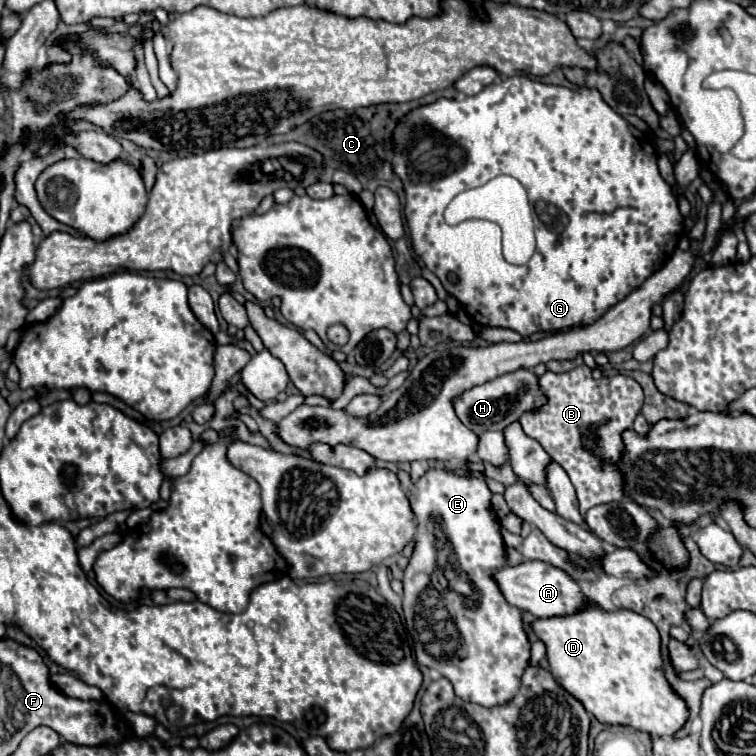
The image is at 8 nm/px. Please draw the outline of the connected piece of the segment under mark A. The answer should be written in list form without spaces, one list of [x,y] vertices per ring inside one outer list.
[[[524,562],[520,566],[504,566],[500,572],[496,572],[496,582],[500,584],[500,590],[504,598],[520,608],[523,613],[530,612],[538,618],[554,618],[554,616],[570,616],[588,606],[588,598],[582,594],[582,588],[578,582],[564,570],[546,564],[546,562]]]

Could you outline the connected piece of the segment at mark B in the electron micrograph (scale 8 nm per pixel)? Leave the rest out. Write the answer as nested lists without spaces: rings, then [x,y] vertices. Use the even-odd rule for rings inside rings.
[[[580,364],[564,374],[546,372],[538,376],[538,386],[546,396],[546,404],[524,412],[520,424],[522,430],[538,440],[550,458],[568,472],[576,488],[580,514],[586,514],[592,506],[622,500],[624,480],[622,472],[616,468],[622,450],[620,434],[632,428],[634,416],[642,408],[644,392],[640,384],[620,374],[594,380],[592,370]]]

